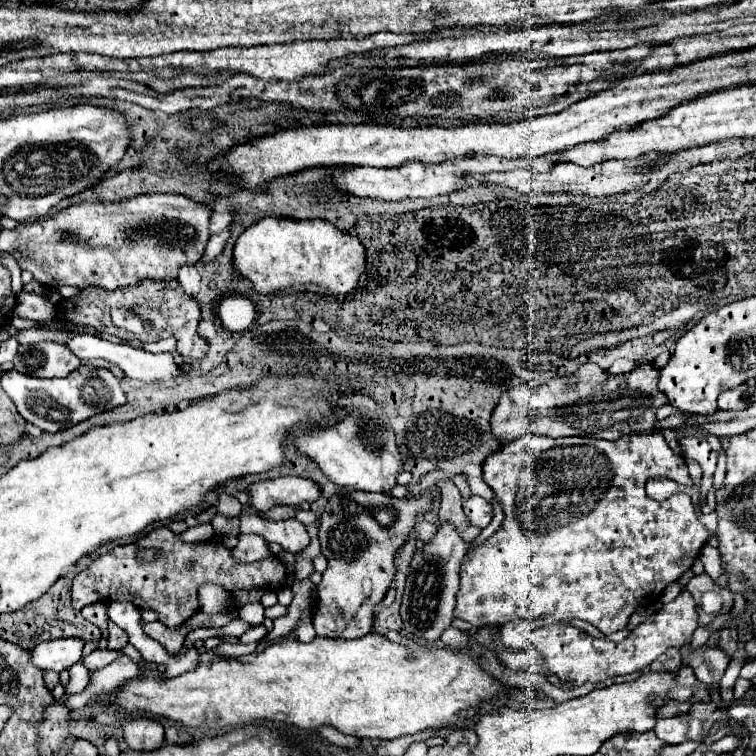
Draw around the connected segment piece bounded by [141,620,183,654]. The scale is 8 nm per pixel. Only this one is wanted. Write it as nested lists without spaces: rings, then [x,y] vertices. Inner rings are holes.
[[[141,620],[141,628],[143,628],[143,632],[147,636],[161,642],[171,654],[177,654],[183,648],[183,638],[179,636],[179,632],[163,626],[161,622],[145,622],[145,620]]]

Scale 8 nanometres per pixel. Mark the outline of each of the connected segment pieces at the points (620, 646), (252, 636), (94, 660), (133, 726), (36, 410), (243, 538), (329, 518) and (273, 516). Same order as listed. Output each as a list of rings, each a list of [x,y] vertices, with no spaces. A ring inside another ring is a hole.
[[[683,588],[681,594],[665,604],[659,612],[655,612],[649,620],[639,624],[625,640],[611,642],[607,638],[593,638],[567,622],[557,622],[551,626],[535,626],[527,620],[511,620],[501,626],[501,642],[509,650],[527,650],[531,642],[535,650],[539,650],[547,662],[547,670],[563,682],[573,682],[581,686],[583,682],[601,682],[607,678],[615,678],[619,674],[633,674],[647,668],[659,654],[663,654],[669,646],[681,646],[691,640],[693,630],[698,628],[698,614],[693,596]]]
[[[259,624],[259,626],[251,626],[247,632],[243,632],[241,636],[239,636],[239,640],[243,642],[243,644],[249,644],[249,642],[259,642],[261,638],[265,638],[267,636],[267,628],[263,626],[263,624]]]
[[[96,649],[83,660],[89,671],[96,671],[110,664],[117,658],[123,656],[123,653],[116,650],[101,650]]]
[[[133,718],[123,726],[123,738],[131,750],[155,750],[165,740],[165,728],[153,718]]]
[[[79,368],[65,378],[51,378],[51,380],[25,376],[17,370],[9,370],[3,372],[1,386],[17,406],[19,414],[27,422],[39,426],[45,432],[59,432],[71,428],[81,420],[87,420],[89,416],[113,410],[127,402],[119,386],[119,380],[107,368]]]
[[[239,534],[237,546],[231,550],[231,556],[235,564],[249,564],[267,558],[271,552],[267,548],[267,542],[257,534]]]
[[[343,492],[333,496],[319,522],[319,542],[321,552],[329,560],[329,568],[323,572],[323,580],[319,582],[319,602],[315,604],[315,616],[313,626],[317,630],[317,636],[323,638],[361,638],[371,632],[373,628],[373,610],[383,600],[385,592],[389,590],[393,578],[395,578],[395,552],[405,542],[407,534],[411,532],[413,524],[417,522],[417,516],[425,514],[433,506],[433,494],[421,494],[419,498],[393,498],[385,494],[373,494],[373,492]],[[387,514],[385,520],[381,516]]]
[[[277,506],[277,508],[269,508],[269,512],[259,512],[261,518],[267,520],[285,520],[285,518],[295,518],[297,510],[289,508],[289,506]]]

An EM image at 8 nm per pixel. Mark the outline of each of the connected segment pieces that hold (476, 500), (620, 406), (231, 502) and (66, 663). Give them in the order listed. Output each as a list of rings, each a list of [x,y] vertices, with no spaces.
[[[471,496],[471,498],[463,500],[463,512],[469,518],[469,522],[477,528],[485,528],[493,518],[491,504],[479,496]]]
[[[587,362],[579,366],[573,376],[553,378],[535,388],[521,384],[507,390],[493,412],[491,430],[503,442],[517,440],[525,434],[617,440],[623,434],[631,434],[635,424],[639,432],[653,432],[659,422],[655,410],[669,402],[667,396],[657,388],[657,378],[659,368],[655,368],[651,362],[643,362],[633,372],[619,376],[613,376],[601,370],[597,364]]]
[[[221,494],[219,502],[217,502],[217,510],[227,517],[237,517],[240,515],[242,505],[235,496],[229,496],[229,494]]]
[[[59,638],[37,644],[31,652],[31,662],[41,670],[63,672],[81,658],[83,642],[79,638]]]

